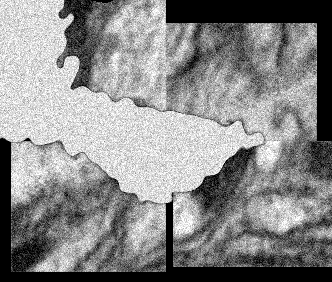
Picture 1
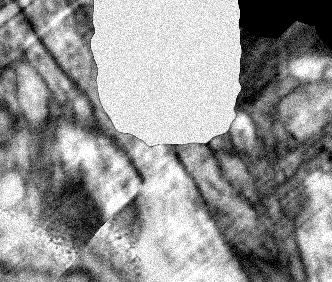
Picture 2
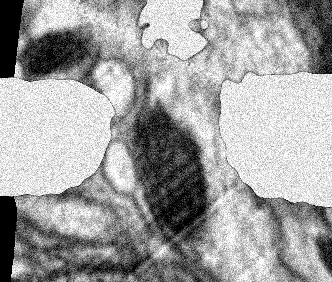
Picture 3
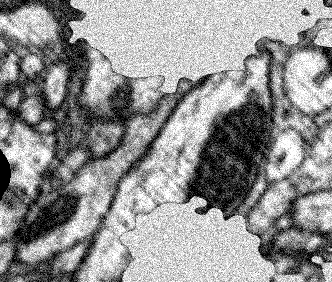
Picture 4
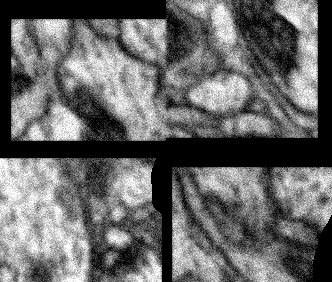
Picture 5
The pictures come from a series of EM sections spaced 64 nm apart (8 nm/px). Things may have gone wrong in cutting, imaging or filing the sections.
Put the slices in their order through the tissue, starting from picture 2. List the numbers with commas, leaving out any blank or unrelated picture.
2, 4, 3, 1, 5

